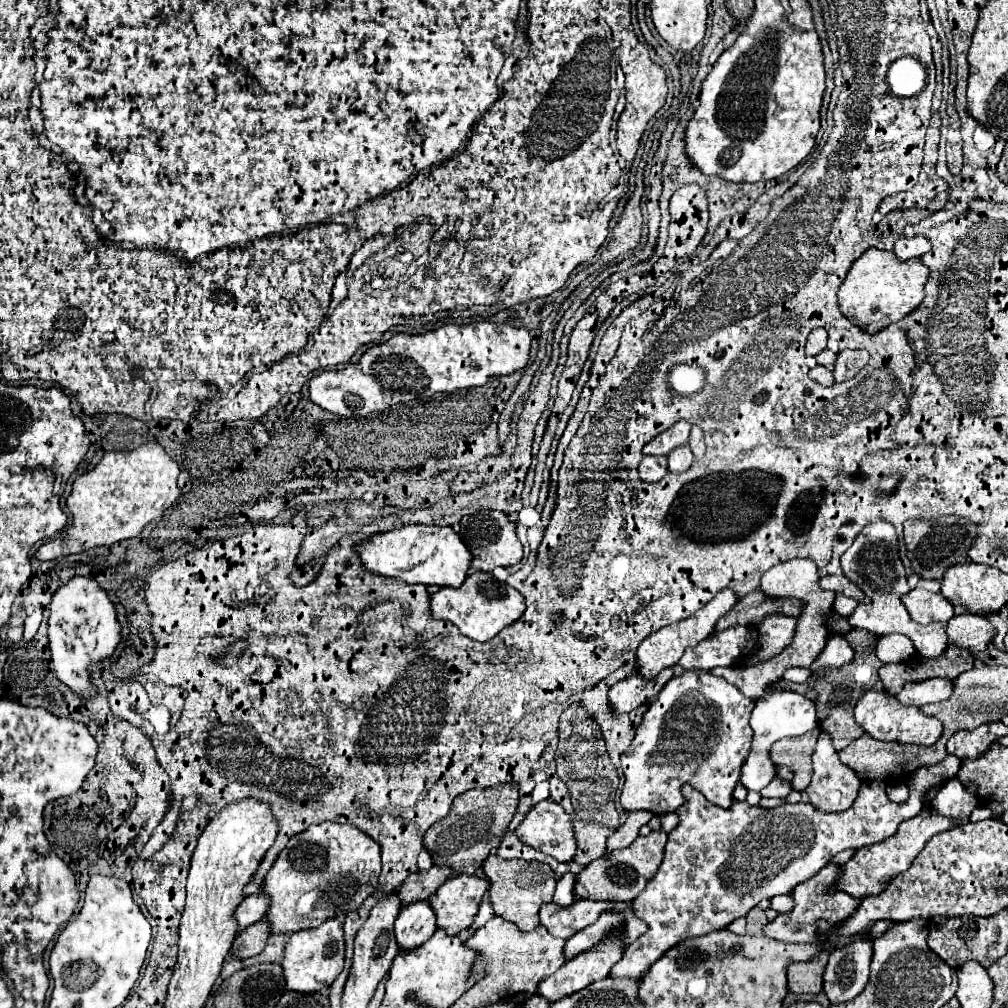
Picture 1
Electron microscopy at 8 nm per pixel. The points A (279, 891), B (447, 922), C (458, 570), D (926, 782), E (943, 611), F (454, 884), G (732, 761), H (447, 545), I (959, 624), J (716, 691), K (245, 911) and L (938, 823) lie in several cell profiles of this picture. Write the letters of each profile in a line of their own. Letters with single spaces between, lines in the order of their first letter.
A
B F
C H
D
E
G J
I
K
L

